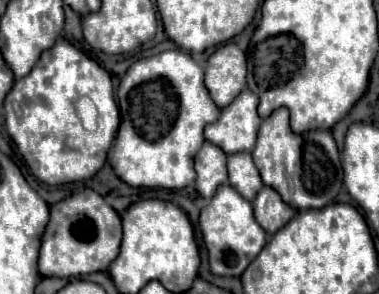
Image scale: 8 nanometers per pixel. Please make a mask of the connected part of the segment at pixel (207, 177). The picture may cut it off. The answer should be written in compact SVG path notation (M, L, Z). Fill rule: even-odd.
M204 141L196 155L196 191L202 197L212 197L218 185L228 183L226 173L226 153L214 143Z

